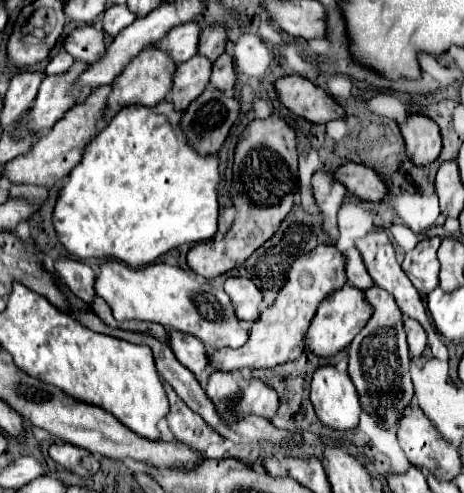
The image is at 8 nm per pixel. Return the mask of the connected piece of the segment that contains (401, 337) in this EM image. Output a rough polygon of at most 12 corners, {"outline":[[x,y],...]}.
{"outline":[[385,289],[351,341],[349,377],[367,411],[413,399],[403,313]]}

